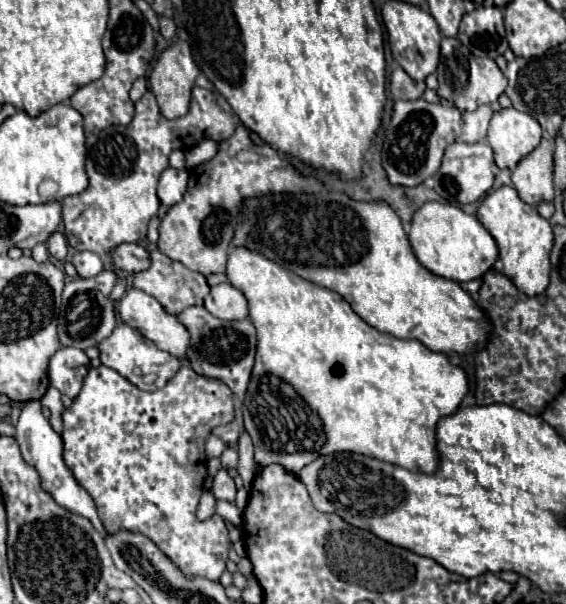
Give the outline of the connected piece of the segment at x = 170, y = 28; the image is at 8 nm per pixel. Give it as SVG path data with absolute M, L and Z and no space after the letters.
M160 17L160 35L166 39L166 41L172 41L176 37L176 25L170 17Z

